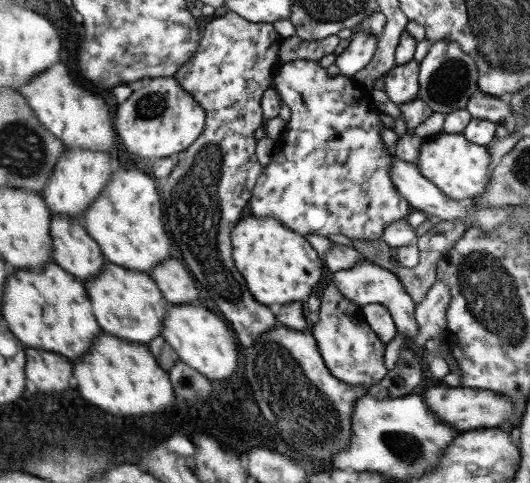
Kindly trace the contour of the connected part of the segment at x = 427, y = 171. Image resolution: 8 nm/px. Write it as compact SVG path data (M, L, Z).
M442 131L423 139L418 167L423 176L434 181L447 196L464 202L471 198L479 198L487 192L492 178L489 164L491 164L491 154L488 147L467 140L464 133L451 134Z

